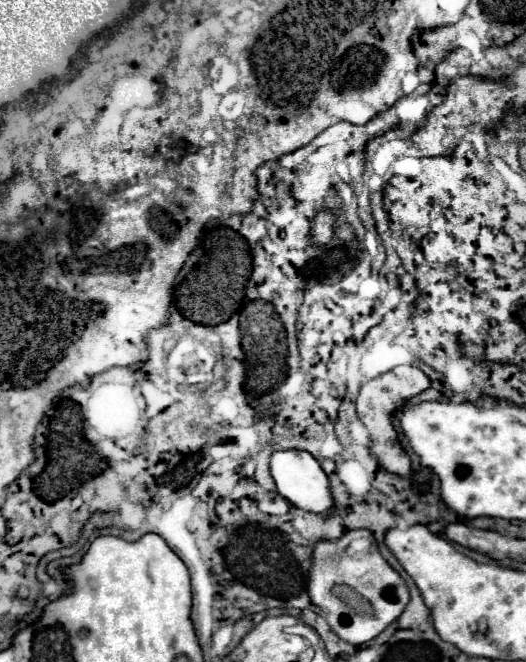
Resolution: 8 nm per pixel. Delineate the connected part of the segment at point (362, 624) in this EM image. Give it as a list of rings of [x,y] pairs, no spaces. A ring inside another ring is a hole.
[[[356,529],[348,531],[342,539],[336,541],[326,541],[320,539],[314,543],[314,553],[312,553],[312,567],[310,567],[310,579],[308,579],[308,595],[312,603],[316,603],[326,621],[332,625],[334,633],[350,641],[354,645],[360,645],[364,641],[374,639],[378,633],[382,633],[392,621],[396,621],[404,607],[410,601],[410,593],[406,589],[406,583],[402,577],[384,561],[380,555],[374,535],[366,529]],[[366,537],[372,541],[372,549],[366,557],[354,559],[346,557],[344,549],[352,539]]]

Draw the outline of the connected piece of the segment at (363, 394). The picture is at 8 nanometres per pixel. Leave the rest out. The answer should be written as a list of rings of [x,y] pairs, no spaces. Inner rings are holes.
[[[398,365],[394,369],[390,369],[388,373],[368,381],[362,389],[360,389],[360,395],[356,399],[356,409],[358,409],[358,417],[360,421],[366,425],[366,429],[370,431],[370,439],[372,439],[372,449],[380,461],[380,465],[396,475],[402,475],[402,477],[412,477],[412,469],[410,469],[410,457],[404,453],[404,449],[400,447],[400,441],[398,441],[398,435],[390,423],[390,413],[400,407],[406,399],[410,399],[412,395],[418,395],[420,391],[428,389],[430,387],[430,379],[418,369],[418,367],[412,367],[412,365]]]

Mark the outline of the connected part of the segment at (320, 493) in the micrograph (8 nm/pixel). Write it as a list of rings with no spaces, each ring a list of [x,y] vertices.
[[[300,449],[274,451],[272,457],[270,457],[270,471],[272,471],[272,477],[276,481],[278,493],[282,497],[286,497],[292,505],[296,505],[304,511],[322,513],[322,515],[328,515],[332,511],[334,501],[332,501],[332,491],[330,491],[328,477],[322,471],[320,463],[308,451],[300,451]]]

